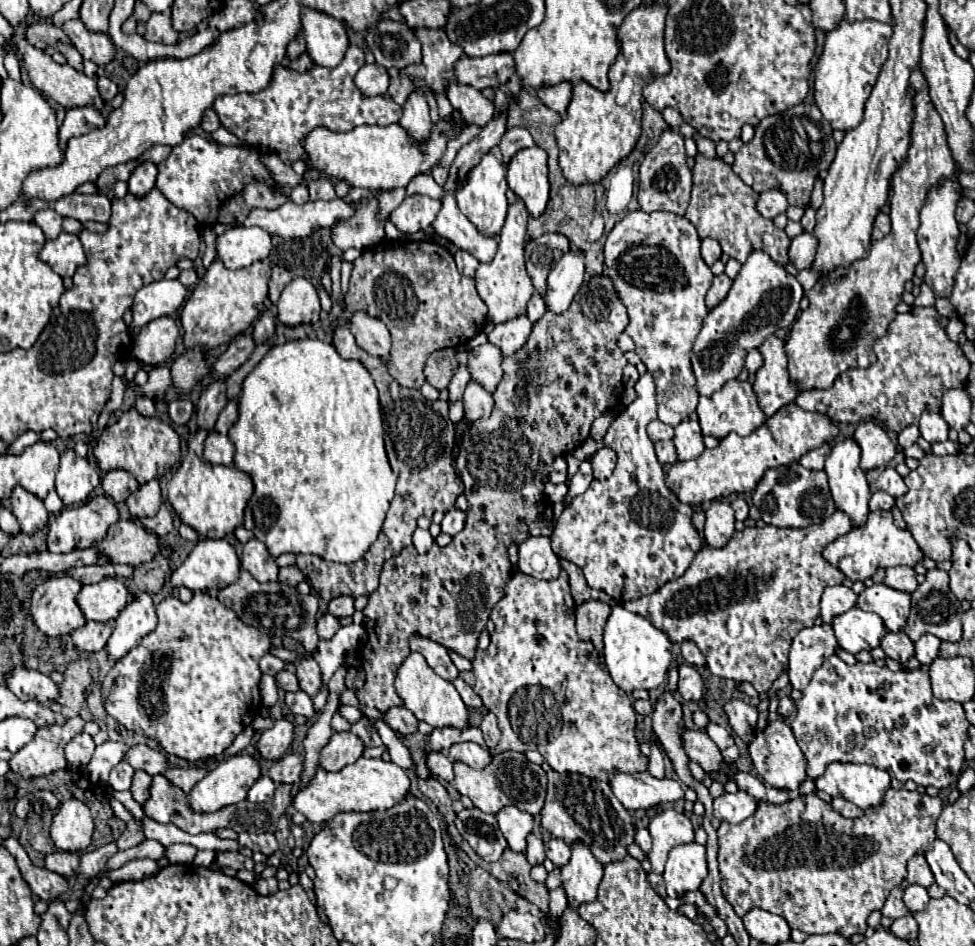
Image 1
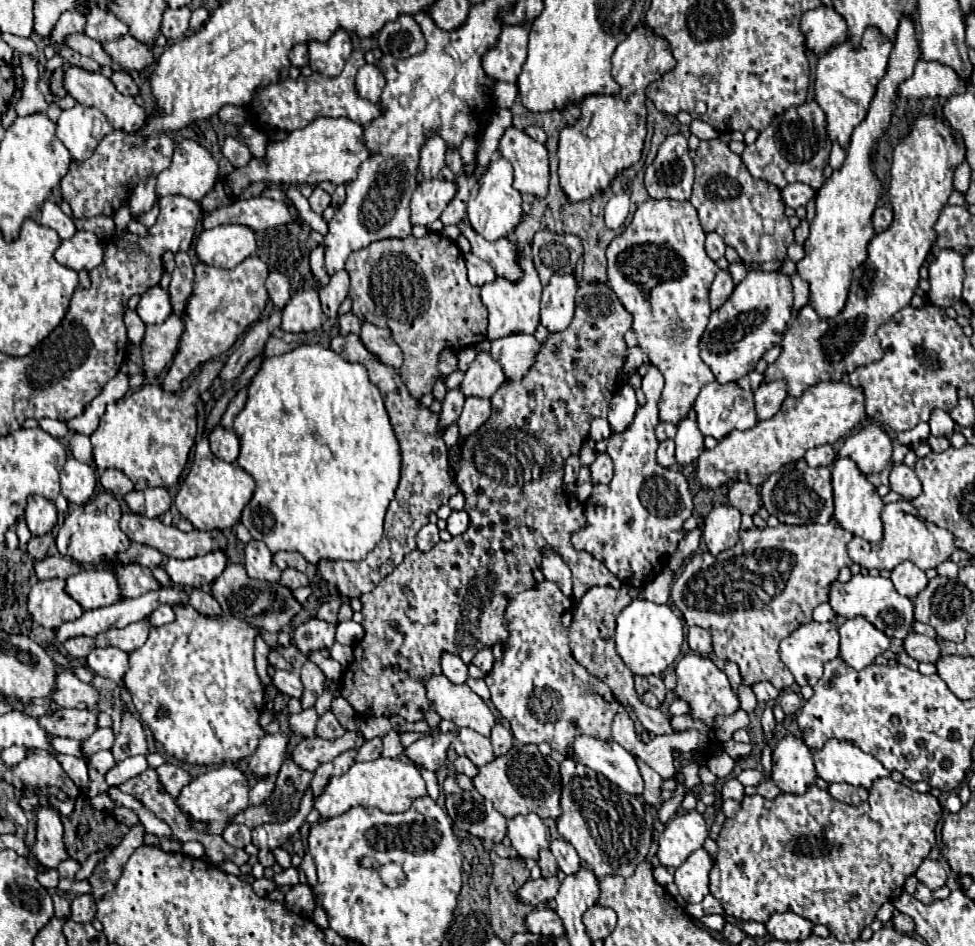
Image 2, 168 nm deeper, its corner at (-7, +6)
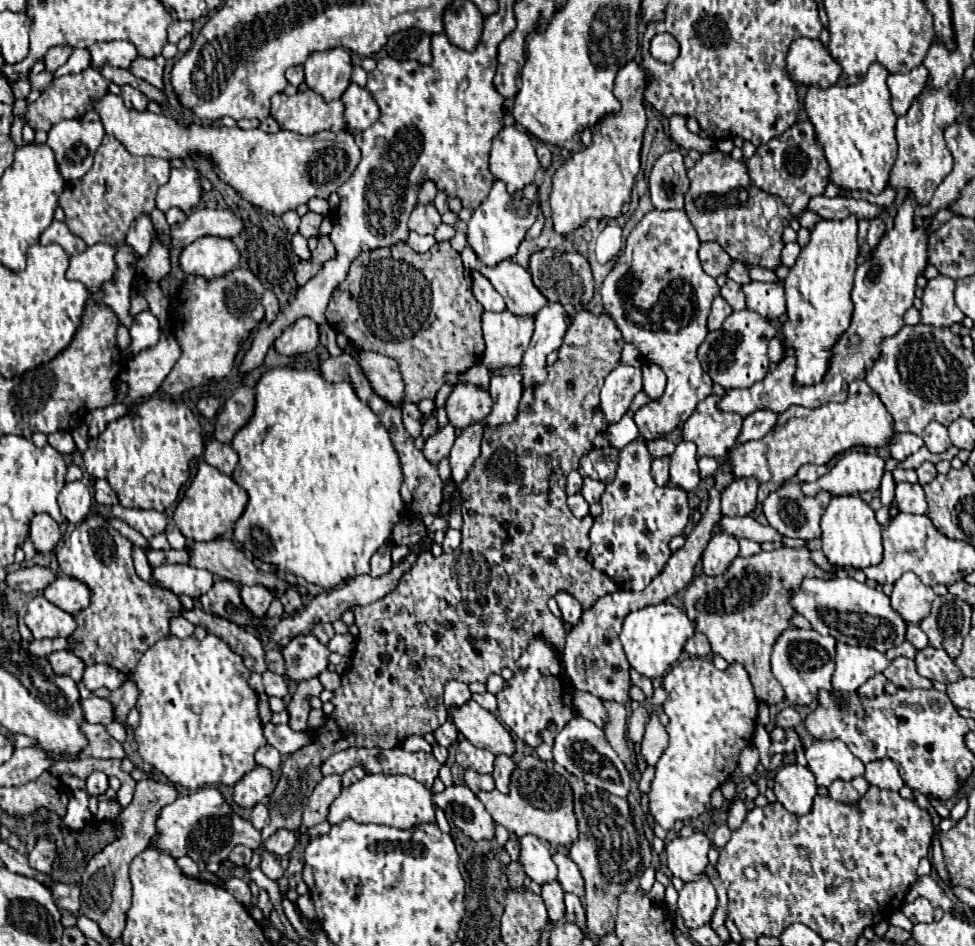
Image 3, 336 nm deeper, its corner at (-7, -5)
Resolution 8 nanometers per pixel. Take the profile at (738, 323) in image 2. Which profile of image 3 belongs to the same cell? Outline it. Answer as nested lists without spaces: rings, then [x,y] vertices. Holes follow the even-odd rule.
[[[747,308],[733,312],[719,330],[707,334],[697,352],[699,362],[715,384],[721,384],[723,388],[749,388],[749,384],[763,380],[769,372],[767,344],[775,332],[777,330],[771,326],[771,322],[761,318],[757,312]]]

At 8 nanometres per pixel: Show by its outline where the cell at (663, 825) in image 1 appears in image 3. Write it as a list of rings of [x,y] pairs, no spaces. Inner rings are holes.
[[[695,832],[689,838],[675,838],[665,846],[667,866],[673,876],[683,882],[695,882],[707,872],[707,852],[711,848],[711,840]]]

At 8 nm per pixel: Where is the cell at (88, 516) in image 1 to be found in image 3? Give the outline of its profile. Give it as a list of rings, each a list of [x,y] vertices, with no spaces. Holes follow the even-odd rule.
[[[93,516],[93,518],[87,518],[85,522],[81,522],[79,526],[75,526],[75,530],[63,538],[63,544],[55,550],[55,554],[57,554],[57,562],[59,562],[61,570],[67,576],[87,584],[93,592],[89,606],[75,614],[77,630],[67,638],[67,642],[73,644],[69,648],[69,652],[73,652],[79,660],[83,660],[85,666],[109,664],[123,674],[131,674],[135,670],[137,662],[141,660],[141,656],[147,652],[147,648],[151,648],[157,640],[171,636],[171,632],[169,632],[171,618],[181,616],[185,610],[181,606],[179,596],[169,590],[159,590],[159,588],[151,586],[149,582],[143,582],[137,576],[137,572],[133,568],[133,558],[131,558],[131,542],[127,538],[123,538],[117,530],[113,530],[105,518]]]

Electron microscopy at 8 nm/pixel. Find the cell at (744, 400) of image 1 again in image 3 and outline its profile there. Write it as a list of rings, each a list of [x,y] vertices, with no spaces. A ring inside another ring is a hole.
[[[711,394],[701,400],[689,420],[683,424],[683,440],[695,442],[697,458],[725,458],[735,446],[743,418],[717,410],[719,396]]]

